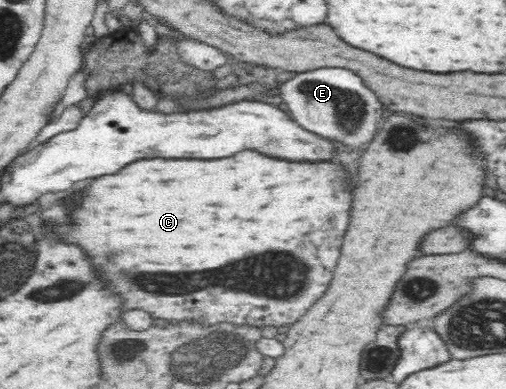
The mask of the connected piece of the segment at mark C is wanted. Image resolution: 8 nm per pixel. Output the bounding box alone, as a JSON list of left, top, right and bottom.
[65,151,353,327]

